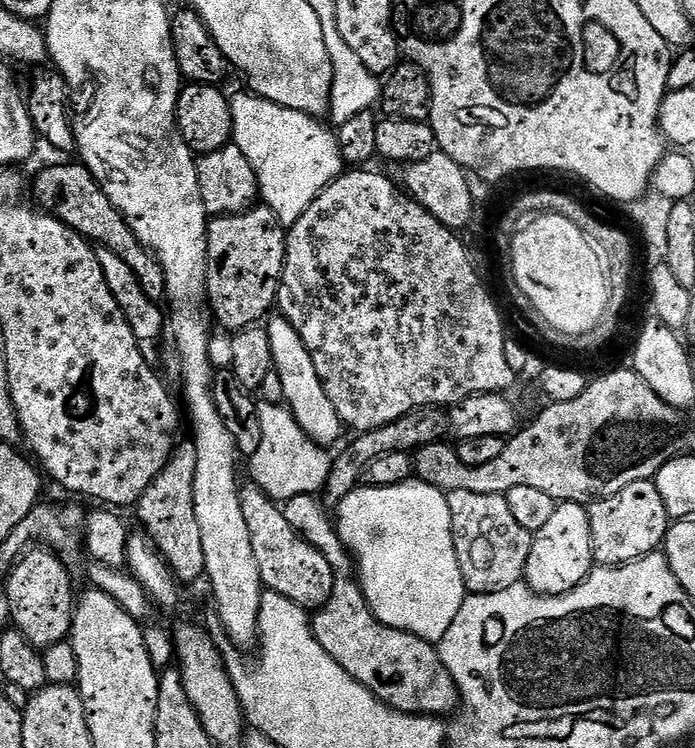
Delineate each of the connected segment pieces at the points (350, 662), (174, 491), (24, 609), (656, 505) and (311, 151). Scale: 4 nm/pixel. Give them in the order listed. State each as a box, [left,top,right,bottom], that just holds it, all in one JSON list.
[[286,494,460,718],[138,442,204,582],[6,546,77,650],[587,480,670,566],[231,90,346,226]]

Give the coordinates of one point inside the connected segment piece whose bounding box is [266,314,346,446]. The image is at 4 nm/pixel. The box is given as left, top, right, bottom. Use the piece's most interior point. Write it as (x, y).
(303, 392)

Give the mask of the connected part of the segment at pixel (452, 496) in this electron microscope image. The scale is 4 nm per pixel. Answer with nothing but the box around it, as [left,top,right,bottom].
[447,490,533,594]

